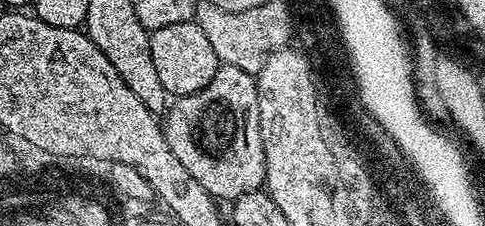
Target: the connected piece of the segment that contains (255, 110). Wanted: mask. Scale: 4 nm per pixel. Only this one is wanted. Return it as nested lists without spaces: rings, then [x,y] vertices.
[[[220,64],[211,85],[203,85],[199,93],[180,96],[174,103],[163,115],[165,140],[171,145],[171,153],[183,161],[183,169],[209,195],[218,201],[232,201],[243,193],[264,188],[265,154],[254,76],[235,69],[235,65]]]

